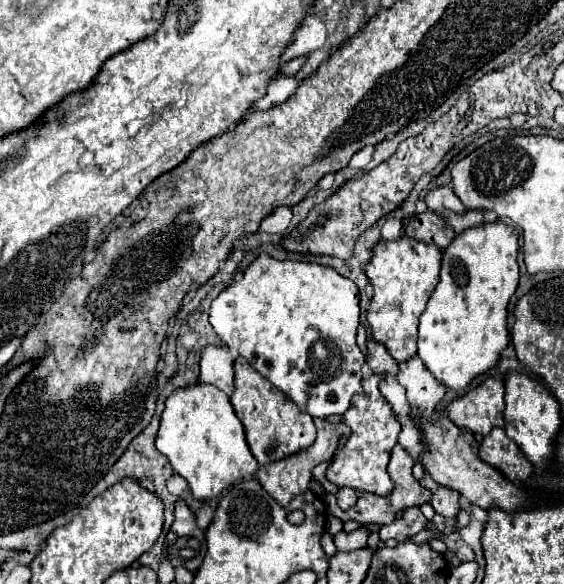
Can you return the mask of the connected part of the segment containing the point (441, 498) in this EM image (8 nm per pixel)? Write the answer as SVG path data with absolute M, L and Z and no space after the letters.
M424 474L418 482L432 492L430 504L436 510L436 514L442 514L446 518L456 518L458 516L458 512L460 512L460 504L458 504L460 494L456 490L450 490L450 488L444 488L444 486L436 484L428 474Z

